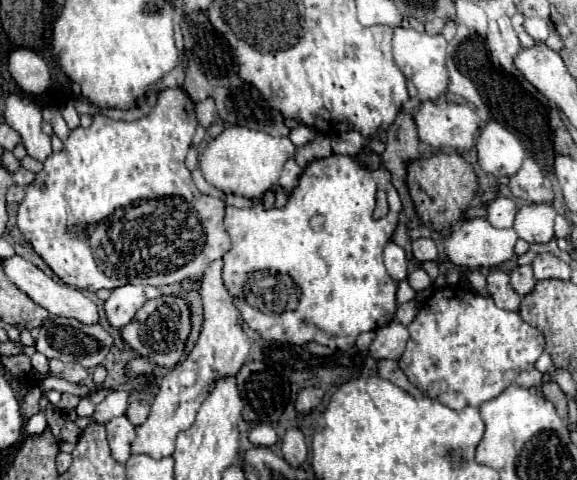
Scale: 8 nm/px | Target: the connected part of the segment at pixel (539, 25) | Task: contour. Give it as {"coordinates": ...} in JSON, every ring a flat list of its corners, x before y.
{"coordinates":[[528,18,524,26,526,26,526,32,534,40,546,40,548,34,550,34,550,22,542,20,542,18]]}

